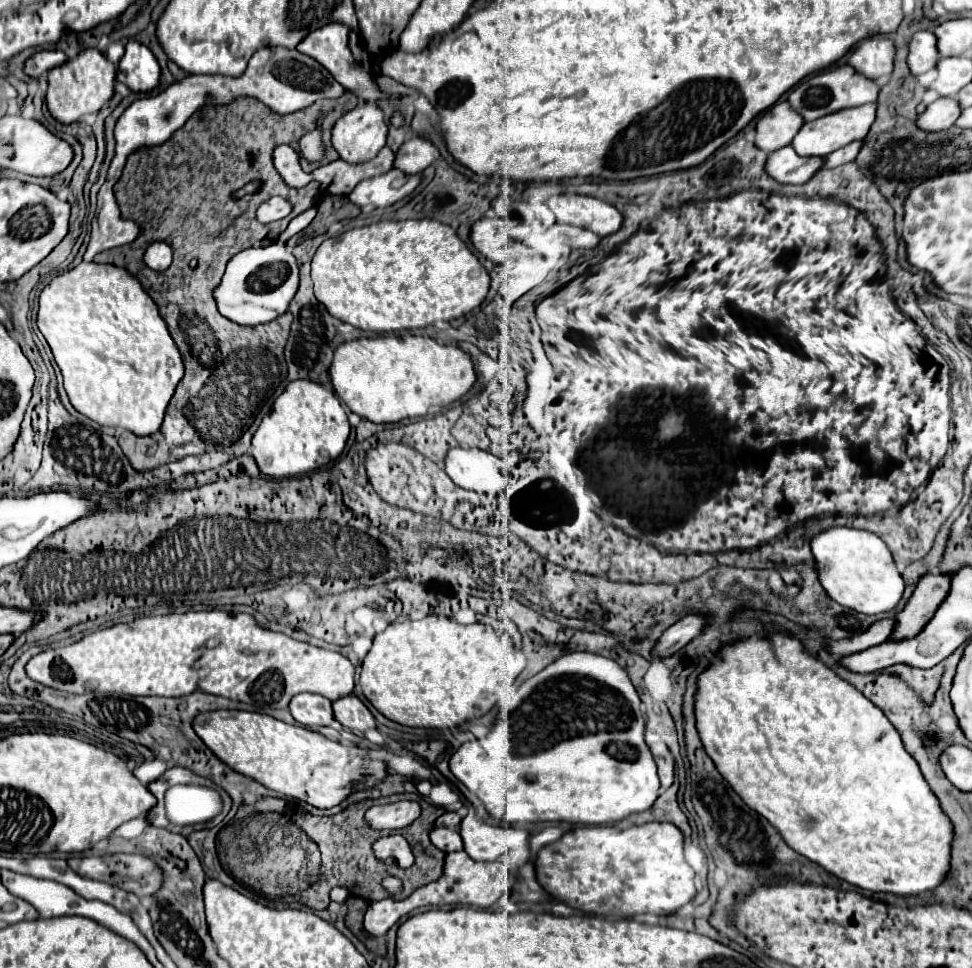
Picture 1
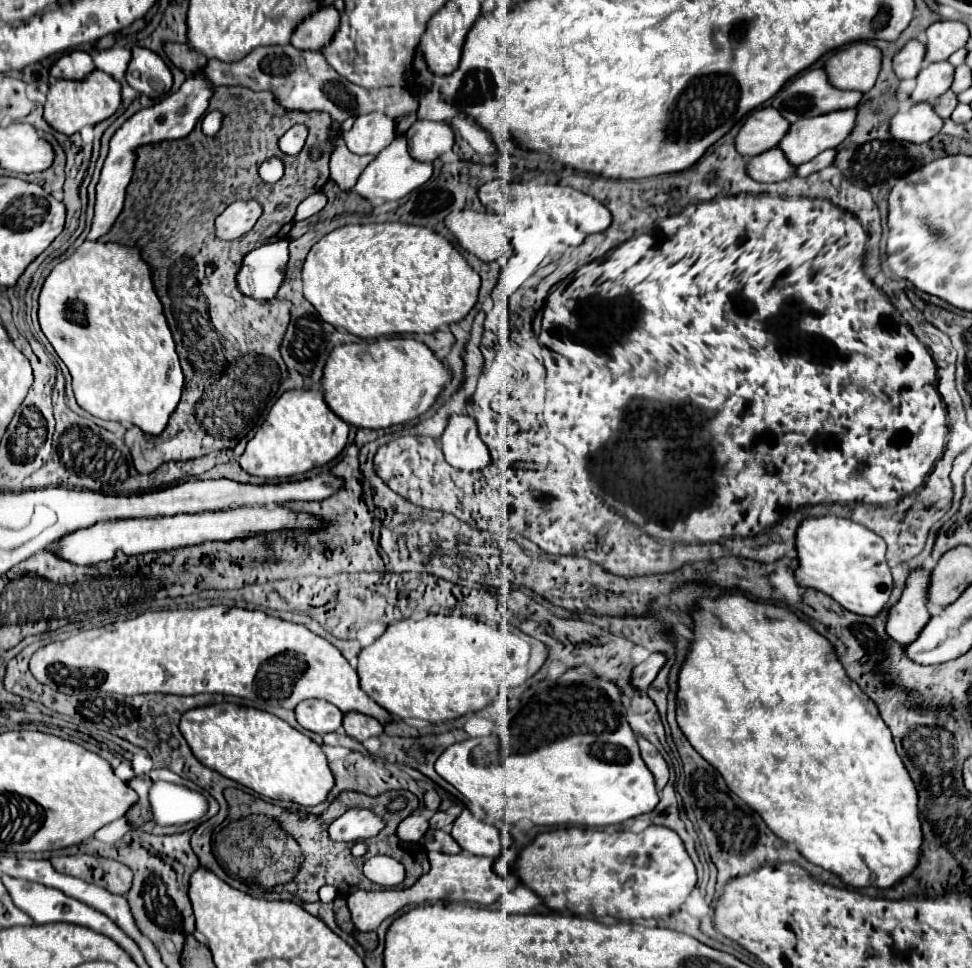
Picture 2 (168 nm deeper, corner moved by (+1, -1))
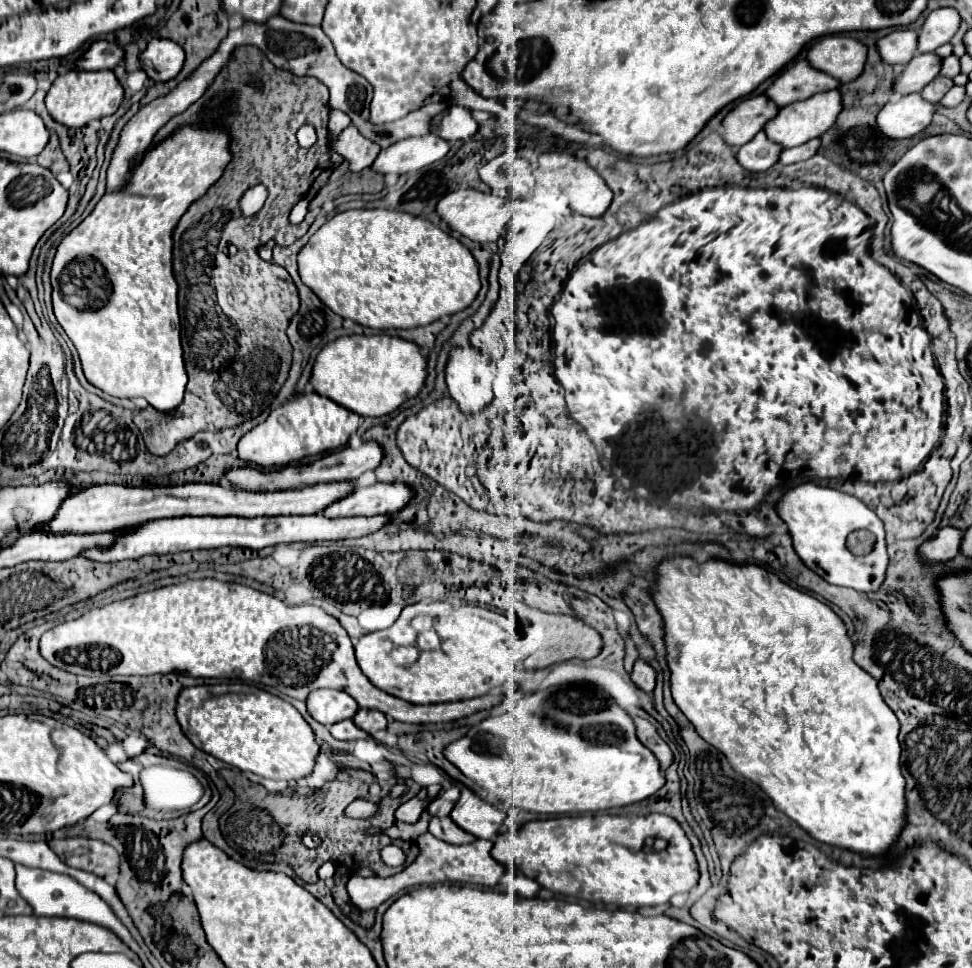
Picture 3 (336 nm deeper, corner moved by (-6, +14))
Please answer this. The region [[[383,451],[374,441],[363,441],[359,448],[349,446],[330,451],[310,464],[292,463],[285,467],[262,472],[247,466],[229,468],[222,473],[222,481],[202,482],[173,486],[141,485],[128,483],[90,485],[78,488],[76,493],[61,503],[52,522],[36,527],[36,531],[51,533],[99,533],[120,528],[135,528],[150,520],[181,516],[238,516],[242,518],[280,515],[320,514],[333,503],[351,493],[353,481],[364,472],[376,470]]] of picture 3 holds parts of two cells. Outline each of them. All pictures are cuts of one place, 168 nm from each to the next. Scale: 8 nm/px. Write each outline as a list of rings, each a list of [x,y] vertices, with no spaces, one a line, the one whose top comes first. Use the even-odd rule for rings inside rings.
[[[363,441],[359,448],[350,448],[349,446],[330,451],[321,458],[310,464],[292,463],[285,467],[274,468],[262,472],[257,468],[247,466],[238,468],[229,468],[222,473],[222,482],[226,482],[235,489],[249,492],[277,492],[285,490],[297,490],[315,484],[332,483],[332,482],[353,482],[358,476],[370,470],[376,470],[381,462],[383,451],[374,441]]]
[[[199,479],[193,484],[173,486],[141,485],[132,486],[128,483],[90,485],[78,488],[76,493],[61,503],[52,522],[36,527],[36,531],[51,533],[79,532],[99,533],[120,528],[135,528],[150,520],[181,516],[238,516],[242,518],[271,517],[280,515],[313,515],[320,514],[333,503],[351,493],[353,482],[332,482],[315,484],[277,492],[249,492],[235,489],[226,482],[202,482]]]

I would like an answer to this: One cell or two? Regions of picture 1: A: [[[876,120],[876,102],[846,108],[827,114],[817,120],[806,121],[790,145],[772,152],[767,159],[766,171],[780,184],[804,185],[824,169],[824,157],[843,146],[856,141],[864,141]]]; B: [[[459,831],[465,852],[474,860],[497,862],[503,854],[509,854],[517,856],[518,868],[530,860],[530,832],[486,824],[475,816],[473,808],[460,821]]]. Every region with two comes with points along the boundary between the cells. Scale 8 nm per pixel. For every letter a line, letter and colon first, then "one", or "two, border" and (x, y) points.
A: two, border (789, 145), (801, 155), (823, 157)
B: one

